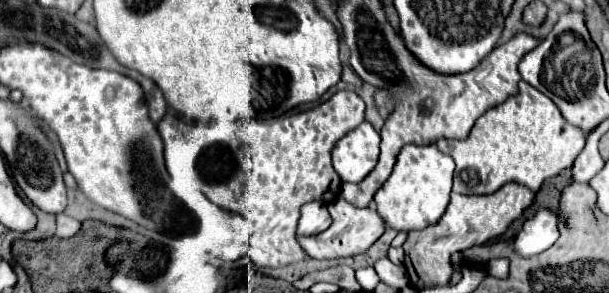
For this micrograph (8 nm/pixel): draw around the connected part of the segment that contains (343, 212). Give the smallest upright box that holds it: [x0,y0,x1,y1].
[298,198,384,260]

